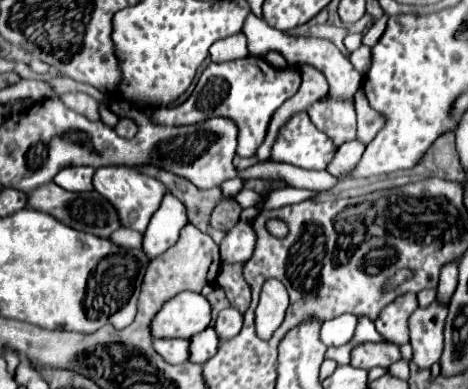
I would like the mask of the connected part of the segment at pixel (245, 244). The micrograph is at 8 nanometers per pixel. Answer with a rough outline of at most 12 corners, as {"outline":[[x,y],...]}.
{"outline":[[240,221],[220,243],[222,263],[248,261],[252,225]]}

